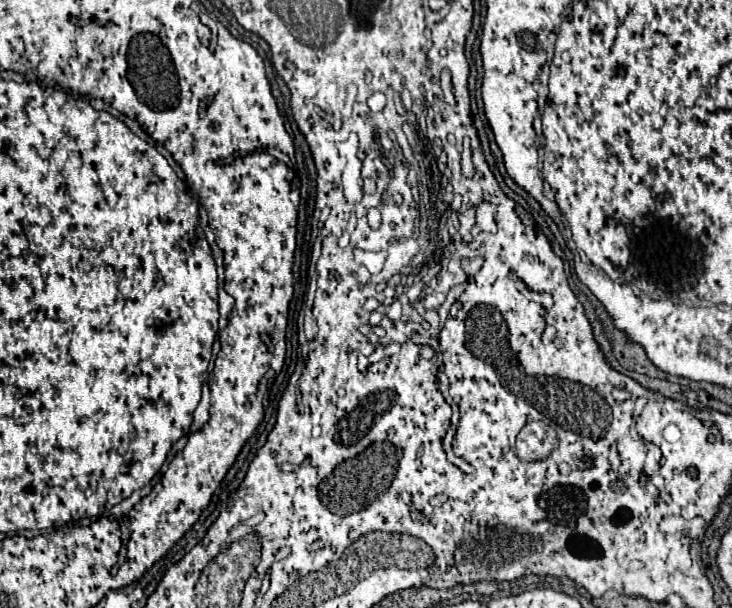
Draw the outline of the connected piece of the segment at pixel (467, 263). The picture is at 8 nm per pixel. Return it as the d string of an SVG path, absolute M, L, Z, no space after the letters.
M476 257L473 259L463 259L461 265L466 272L467 279L471 279L480 270L484 259L482 257Z

